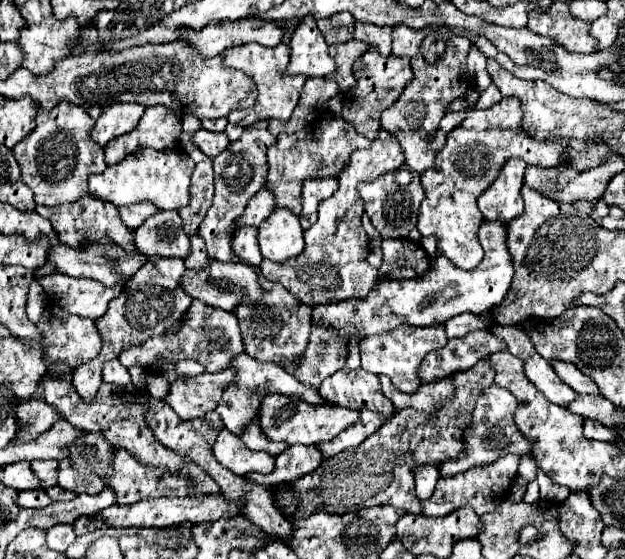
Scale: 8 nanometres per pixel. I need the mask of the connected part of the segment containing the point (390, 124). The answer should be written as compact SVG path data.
M395 24L393 26L393 54L395 56L409 56L411 68L413 68L413 80L405 86L401 98L383 112L381 116L381 126L391 132L397 140L401 140L401 146L405 150L405 164L411 166L415 172L425 172L433 166L435 162L435 150L429 146L429 134L433 134L439 126L439 120L445 116L447 104L455 100L457 96L463 96L469 88L469 78L467 78L467 52L471 48L469 40L465 36L453 36L449 44L445 44L445 52L433 60L427 62L421 54L421 40L429 36L429 32L441 32L445 28L443 24L433 24L421 30L409 28L405 24Z

